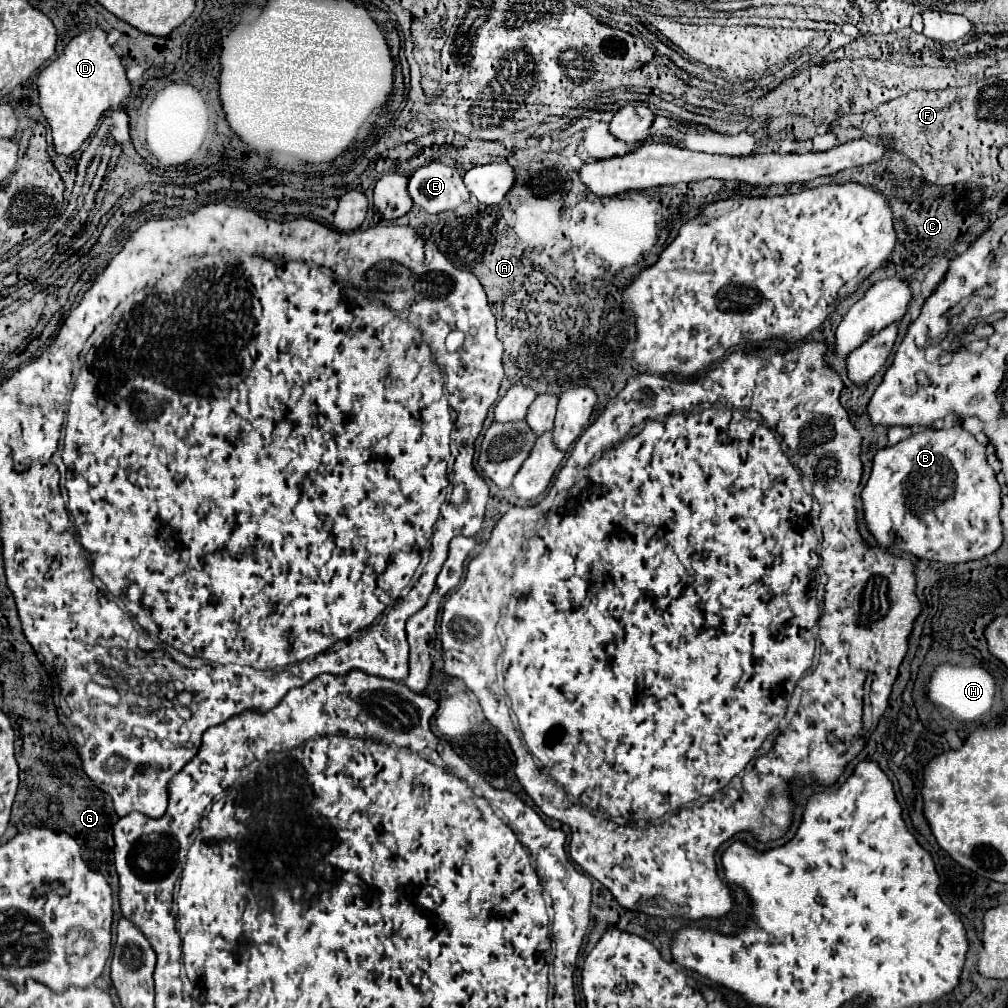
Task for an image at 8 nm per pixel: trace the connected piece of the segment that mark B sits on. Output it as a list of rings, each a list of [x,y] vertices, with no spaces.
[[[962,424],[952,428],[924,428],[910,438],[878,450],[874,456],[872,474],[862,490],[864,520],[878,542],[892,542],[892,532],[898,536],[898,548],[918,558],[936,560],[942,564],[960,564],[980,560],[996,552],[1002,544],[1002,524],[998,518],[1002,492],[994,470],[986,462],[986,444],[978,442]]]

